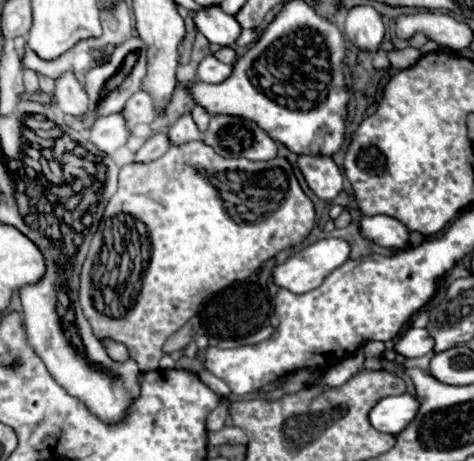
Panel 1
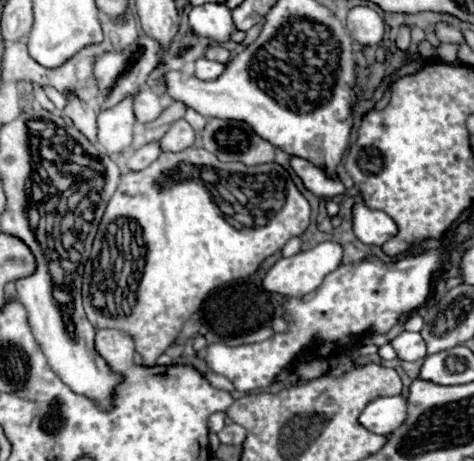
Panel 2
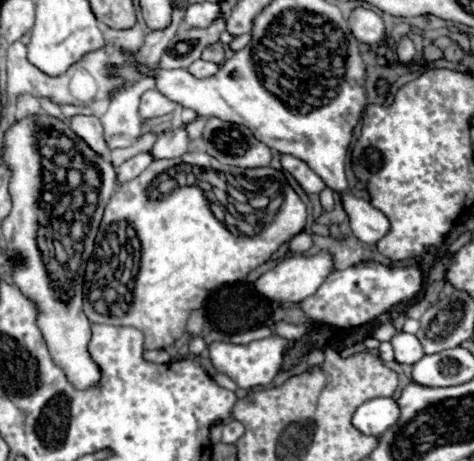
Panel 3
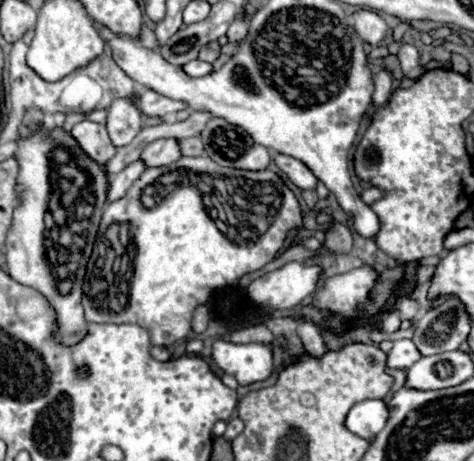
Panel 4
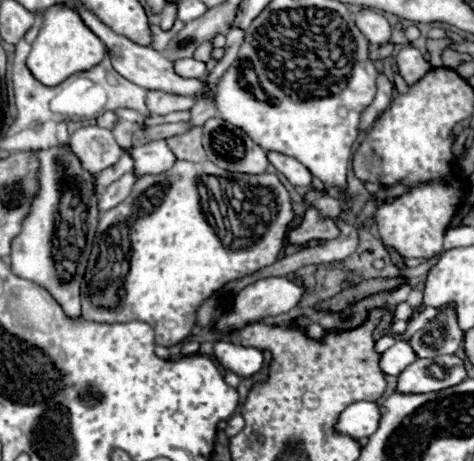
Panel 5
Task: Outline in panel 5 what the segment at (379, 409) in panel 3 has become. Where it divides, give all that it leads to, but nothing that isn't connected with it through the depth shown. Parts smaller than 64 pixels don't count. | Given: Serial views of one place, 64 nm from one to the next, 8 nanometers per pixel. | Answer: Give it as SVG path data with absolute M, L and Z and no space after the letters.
M354 402L338 416L334 424L334 432L346 434L354 440L366 440L380 420L380 410L376 402Z

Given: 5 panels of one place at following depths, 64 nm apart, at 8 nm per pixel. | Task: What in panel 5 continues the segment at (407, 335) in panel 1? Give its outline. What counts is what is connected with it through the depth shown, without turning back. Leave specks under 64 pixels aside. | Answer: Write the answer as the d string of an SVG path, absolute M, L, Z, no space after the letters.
M396 342L392 348L388 348L386 352L382 352L382 358L380 358L380 370L384 374L390 374L390 376L398 376L408 364L412 364L412 360L416 360L416 354L412 352L410 344L408 342Z

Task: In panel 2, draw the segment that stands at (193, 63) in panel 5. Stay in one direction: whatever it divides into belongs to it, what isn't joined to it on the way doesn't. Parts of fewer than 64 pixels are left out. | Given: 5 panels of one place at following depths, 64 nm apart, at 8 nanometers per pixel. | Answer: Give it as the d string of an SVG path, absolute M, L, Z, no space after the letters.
M206 58L196 60L196 78L214 80L216 76L220 76L220 72L224 72L224 64L218 64L218 62L212 62Z

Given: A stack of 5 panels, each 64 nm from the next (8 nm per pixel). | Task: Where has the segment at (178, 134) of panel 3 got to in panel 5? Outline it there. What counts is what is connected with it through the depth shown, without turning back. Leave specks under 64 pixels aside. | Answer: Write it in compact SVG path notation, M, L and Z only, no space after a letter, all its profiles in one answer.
M154 140L144 146L132 146L128 148L128 154L134 160L134 174L146 176L146 174L162 174L172 168L176 158L164 144L164 140Z

